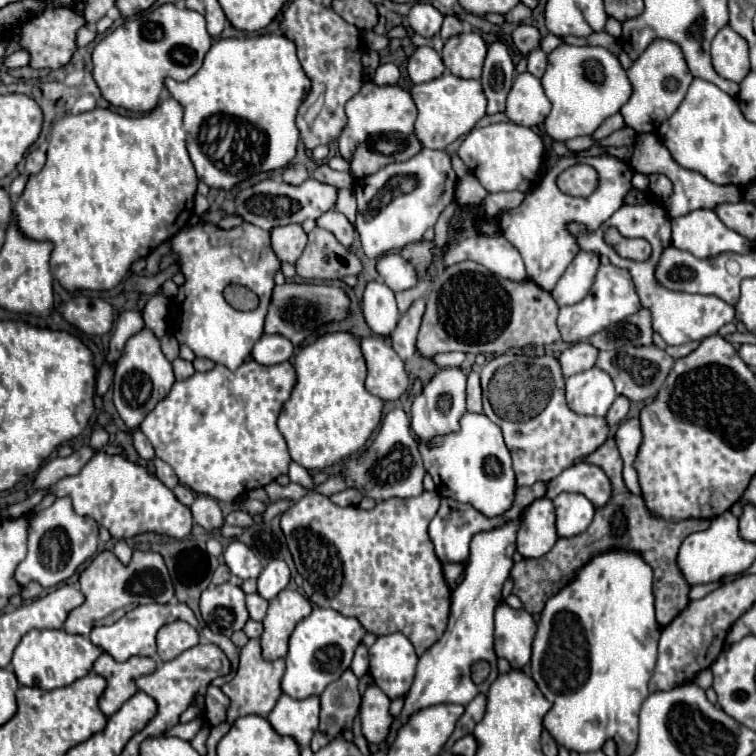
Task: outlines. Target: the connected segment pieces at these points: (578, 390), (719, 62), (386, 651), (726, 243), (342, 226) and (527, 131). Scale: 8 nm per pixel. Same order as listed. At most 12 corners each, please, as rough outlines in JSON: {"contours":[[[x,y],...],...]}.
{"contours":[[[596,366],[566,380],[572,412],[606,416],[616,392]],[[730,26],[712,40],[712,66],[736,84],[750,72],[748,44]],[[400,632],[378,636],[368,652],[374,684],[404,696],[418,662]],[[708,208],[672,218],[672,244],[696,258],[746,254],[750,240]],[[338,210],[324,212],[316,226],[330,230],[344,248],[356,230]],[[512,122],[474,128],[458,156],[488,192],[528,192],[546,146]]]}

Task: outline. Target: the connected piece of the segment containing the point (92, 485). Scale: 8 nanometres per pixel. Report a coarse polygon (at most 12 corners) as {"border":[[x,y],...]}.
{"border":[[96,452],[56,496],[112,538],[186,538],[192,512],[124,456]]}

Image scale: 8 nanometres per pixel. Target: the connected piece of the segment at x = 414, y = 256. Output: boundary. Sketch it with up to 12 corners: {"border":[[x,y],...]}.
{"border":[[418,240],[406,244],[400,256],[414,264],[418,274],[426,274],[432,264],[434,242]]}

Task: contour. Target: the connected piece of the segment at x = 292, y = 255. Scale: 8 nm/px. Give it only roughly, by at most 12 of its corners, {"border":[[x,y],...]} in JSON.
{"border":[[298,224],[272,228],[280,262],[296,264],[306,240]]}

